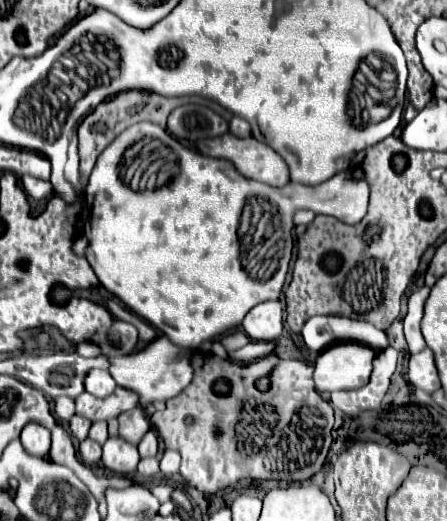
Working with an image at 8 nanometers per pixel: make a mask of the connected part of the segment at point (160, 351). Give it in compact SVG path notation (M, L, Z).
M159 337L139 353L109 357L109 361L111 361L109 373L119 387L139 393L139 405L143 409L147 409L155 401L167 401L175 395L179 395L193 381L193 365L191 365L193 355L195 355L193 349L177 347L169 339Z

